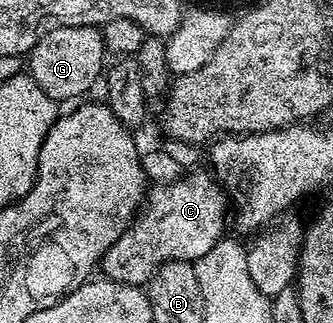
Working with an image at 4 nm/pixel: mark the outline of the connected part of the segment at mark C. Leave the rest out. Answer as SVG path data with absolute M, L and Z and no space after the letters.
M195 172L192 176L183 174L168 184L156 183L148 191L131 225L117 242L113 242L113 246L109 246L109 250L105 250L101 272L103 268L102 275L106 279L122 284L146 285L159 265L170 260L200 260L213 250L217 241L224 239L223 219L229 216L229 200L216 177L207 172Z

